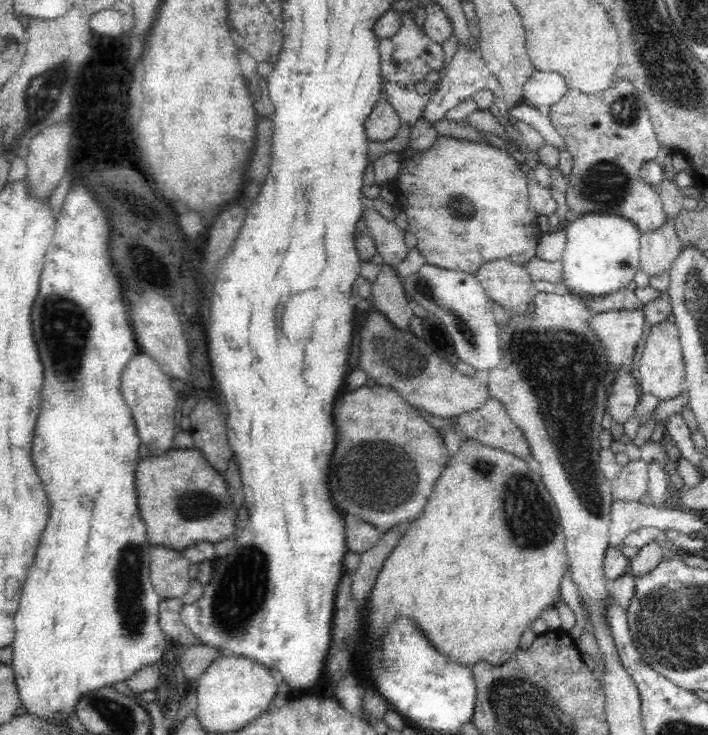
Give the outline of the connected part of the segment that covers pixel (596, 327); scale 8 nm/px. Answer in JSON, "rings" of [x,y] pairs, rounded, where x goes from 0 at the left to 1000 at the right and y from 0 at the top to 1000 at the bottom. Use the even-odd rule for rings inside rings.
{"rings":[[[887,422],[856,423],[840,426],[832,435],[835,450],[845,457],[847,467],[856,475],[862,501],[881,502],[891,509],[893,490],[897,486],[901,465],[905,463],[910,449],[911,427],[910,422],[890,424]]]}

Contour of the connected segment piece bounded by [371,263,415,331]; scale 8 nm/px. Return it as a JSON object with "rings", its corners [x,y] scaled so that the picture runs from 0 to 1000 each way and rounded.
{"rings":[[[540,358],[537,373],[524,386],[524,400],[528,404],[531,422],[540,427],[556,445],[572,450],[578,448],[579,435],[586,430],[579,420],[578,408],[566,385],[568,378],[554,361]]]}

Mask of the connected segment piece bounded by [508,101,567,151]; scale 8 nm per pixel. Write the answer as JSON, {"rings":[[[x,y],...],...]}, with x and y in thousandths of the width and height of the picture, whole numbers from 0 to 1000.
{"rings":[[[739,137],[726,147],[718,148],[718,155],[729,163],[743,166],[746,171],[756,174],[768,188],[770,196],[785,200],[788,204],[799,205],[795,188],[778,167],[778,161],[767,154],[764,148],[753,146],[750,141]]]}

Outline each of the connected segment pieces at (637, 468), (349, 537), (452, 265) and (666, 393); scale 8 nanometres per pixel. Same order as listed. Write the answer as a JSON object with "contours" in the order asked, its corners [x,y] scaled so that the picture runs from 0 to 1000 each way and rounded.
{"contours":[[[[891,626],[879,633],[873,650],[862,656],[866,680],[901,682],[912,672],[915,656],[914,629],[911,626]]],[[[484,698],[484,701],[492,750],[513,752],[534,737],[540,725],[530,716],[494,698]]],[[[619,184],[606,203],[566,222],[564,235],[549,248],[549,259],[556,261],[562,284],[573,288],[575,310],[588,321],[589,337],[605,359],[672,376],[681,361],[694,354],[718,352],[742,361],[756,348],[766,316],[747,271],[743,234],[712,203],[684,192]]],[[[932,438],[919,445],[912,472],[904,486],[904,527],[912,539],[924,537],[929,544],[944,544],[955,541],[968,528],[968,493],[965,491],[965,478],[959,463],[959,450],[955,441]]]]}

